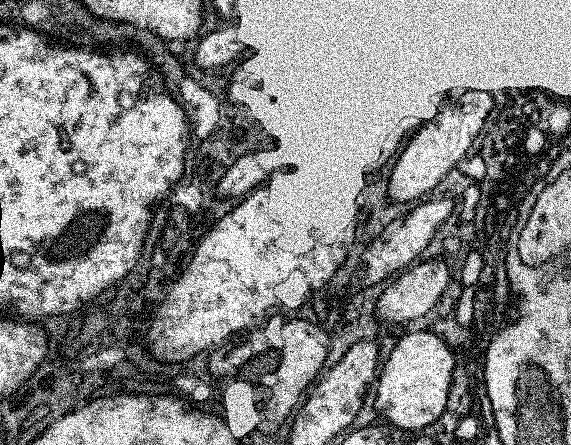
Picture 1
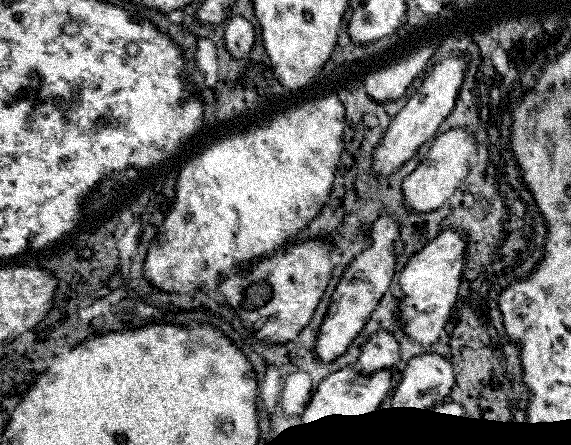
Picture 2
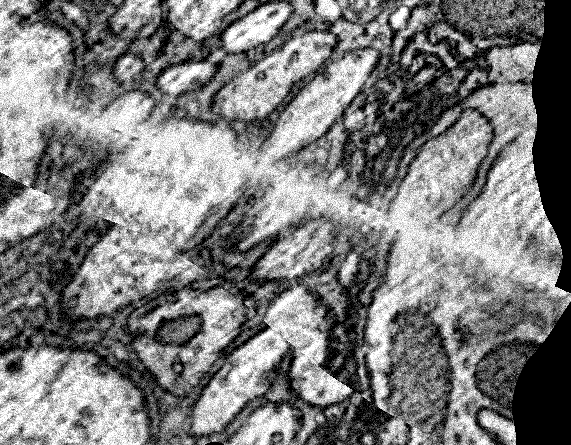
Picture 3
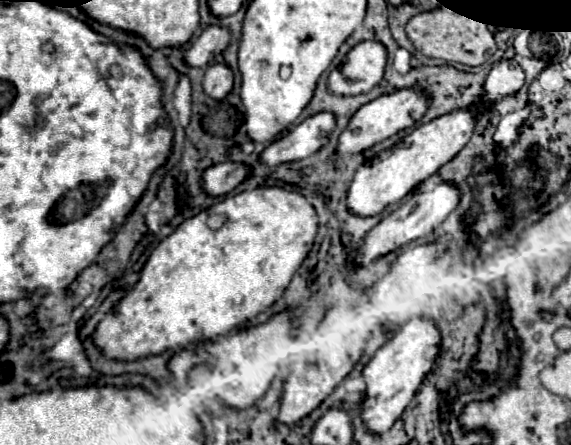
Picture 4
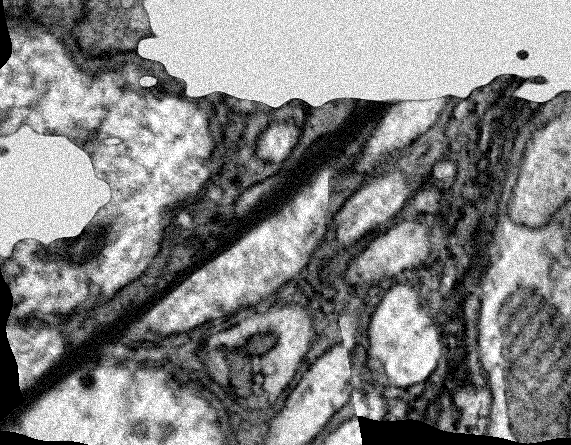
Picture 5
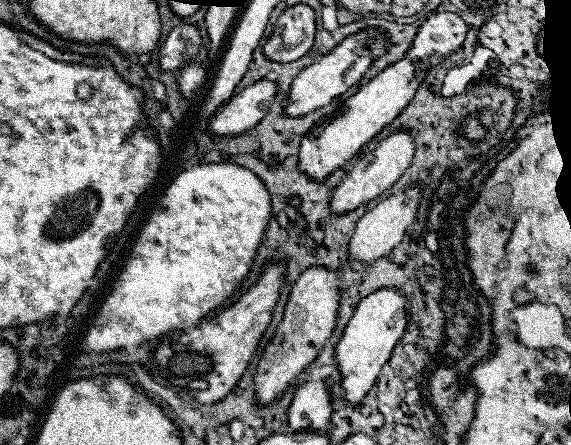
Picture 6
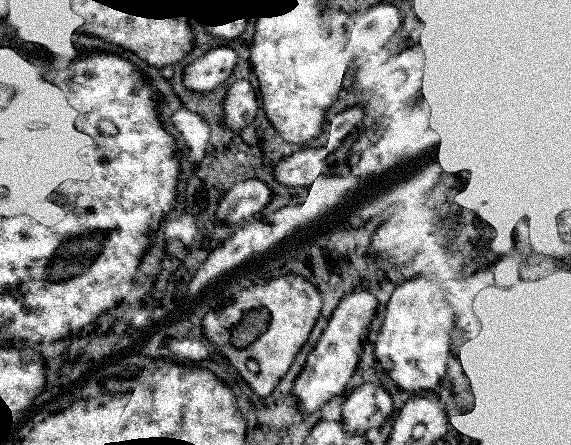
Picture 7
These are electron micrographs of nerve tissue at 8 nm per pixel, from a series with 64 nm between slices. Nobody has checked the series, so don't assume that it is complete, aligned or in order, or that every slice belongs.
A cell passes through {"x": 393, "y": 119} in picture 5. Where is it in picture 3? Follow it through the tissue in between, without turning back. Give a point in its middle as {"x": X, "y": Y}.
{"x": 319, "y": 102}

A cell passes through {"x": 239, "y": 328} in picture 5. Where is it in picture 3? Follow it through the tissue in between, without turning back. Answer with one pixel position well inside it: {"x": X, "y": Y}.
{"x": 223, "y": 315}

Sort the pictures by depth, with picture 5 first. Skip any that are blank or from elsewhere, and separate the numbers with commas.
5, 3, 1, 7, 2, 4, 6

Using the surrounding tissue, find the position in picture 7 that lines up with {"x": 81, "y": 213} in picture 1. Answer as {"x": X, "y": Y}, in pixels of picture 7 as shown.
{"x": 65, "y": 242}

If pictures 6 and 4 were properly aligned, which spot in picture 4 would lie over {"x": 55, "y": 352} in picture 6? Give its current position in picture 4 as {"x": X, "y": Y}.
{"x": 50, "y": 325}

